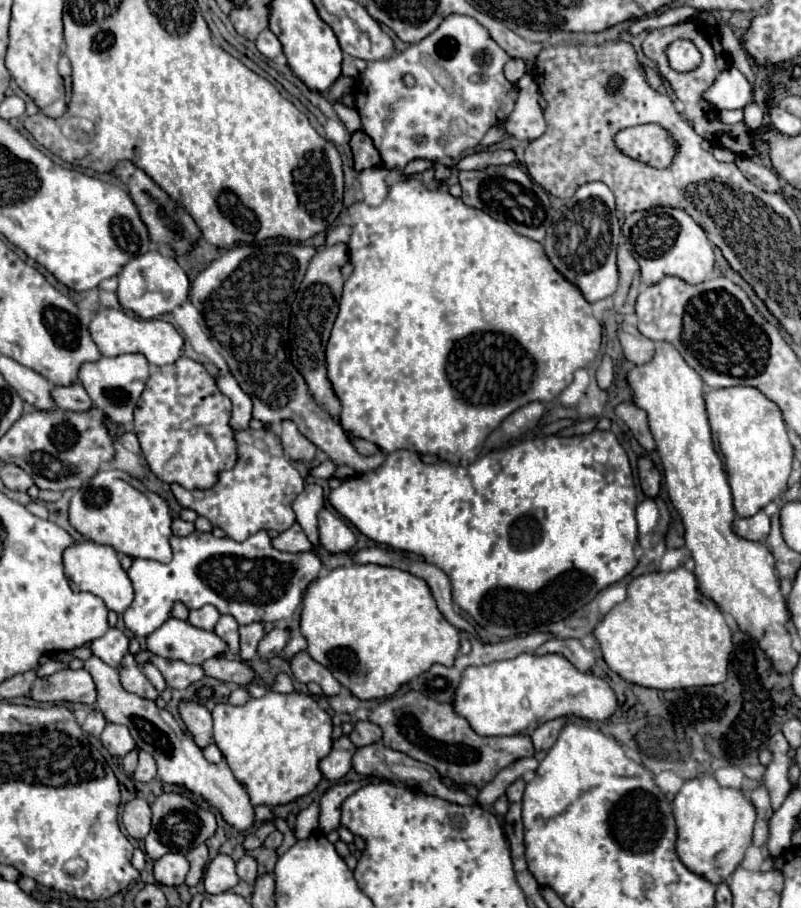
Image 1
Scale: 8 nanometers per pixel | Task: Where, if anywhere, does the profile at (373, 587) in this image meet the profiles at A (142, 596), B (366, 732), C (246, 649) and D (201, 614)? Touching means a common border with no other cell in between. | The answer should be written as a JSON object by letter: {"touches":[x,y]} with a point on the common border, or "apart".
{"A":{"touches":[305,590]},"B":"apart","C":"apart","D":"apart"}

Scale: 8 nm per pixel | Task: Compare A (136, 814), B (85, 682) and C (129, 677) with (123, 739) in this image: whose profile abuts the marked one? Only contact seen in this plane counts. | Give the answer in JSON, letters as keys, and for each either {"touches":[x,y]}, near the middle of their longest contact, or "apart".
{"A":"apart","B":"apart","C":"apart"}

